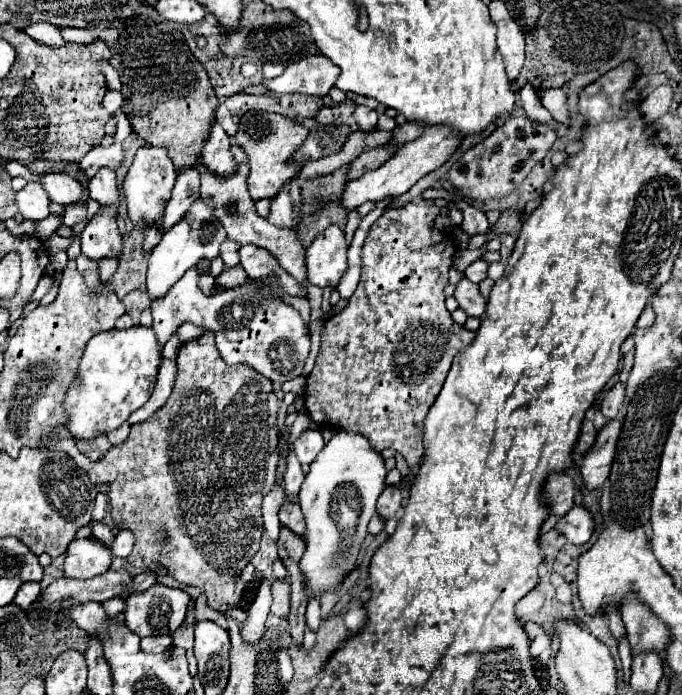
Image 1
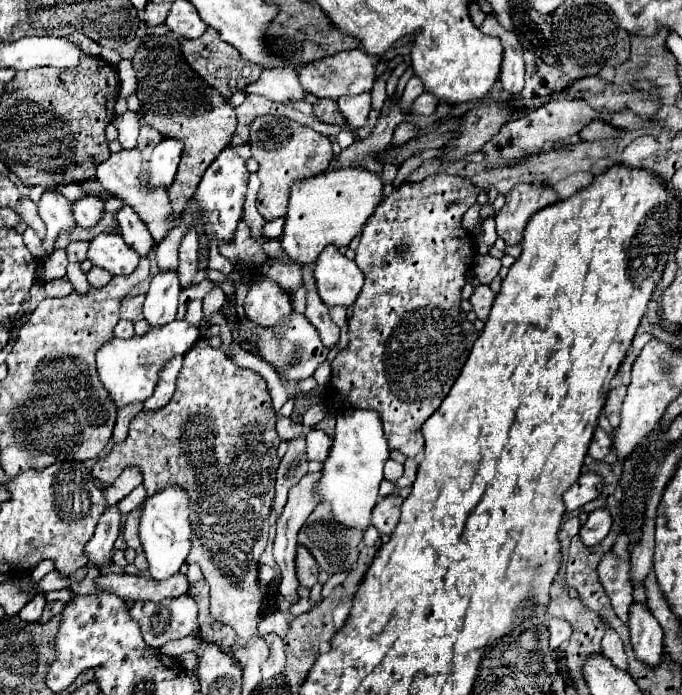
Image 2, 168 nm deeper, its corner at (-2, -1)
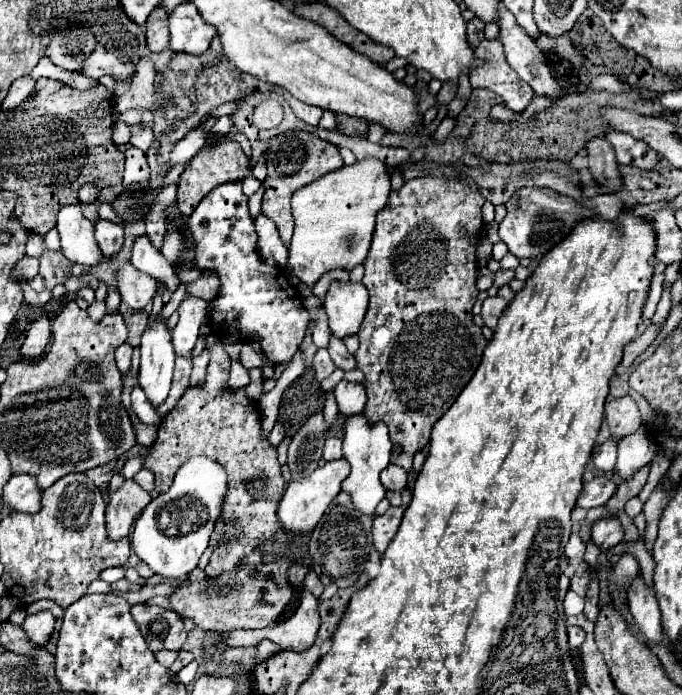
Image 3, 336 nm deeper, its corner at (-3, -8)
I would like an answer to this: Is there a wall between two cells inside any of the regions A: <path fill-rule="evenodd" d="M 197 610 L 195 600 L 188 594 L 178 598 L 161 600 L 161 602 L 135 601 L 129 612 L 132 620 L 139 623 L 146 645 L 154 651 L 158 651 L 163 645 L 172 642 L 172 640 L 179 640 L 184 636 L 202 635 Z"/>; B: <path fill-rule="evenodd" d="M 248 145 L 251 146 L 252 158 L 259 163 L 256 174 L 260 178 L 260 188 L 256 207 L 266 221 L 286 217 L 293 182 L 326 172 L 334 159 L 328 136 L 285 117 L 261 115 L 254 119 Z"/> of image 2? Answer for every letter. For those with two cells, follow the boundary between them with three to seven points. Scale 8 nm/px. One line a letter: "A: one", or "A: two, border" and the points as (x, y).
A: one
B: one

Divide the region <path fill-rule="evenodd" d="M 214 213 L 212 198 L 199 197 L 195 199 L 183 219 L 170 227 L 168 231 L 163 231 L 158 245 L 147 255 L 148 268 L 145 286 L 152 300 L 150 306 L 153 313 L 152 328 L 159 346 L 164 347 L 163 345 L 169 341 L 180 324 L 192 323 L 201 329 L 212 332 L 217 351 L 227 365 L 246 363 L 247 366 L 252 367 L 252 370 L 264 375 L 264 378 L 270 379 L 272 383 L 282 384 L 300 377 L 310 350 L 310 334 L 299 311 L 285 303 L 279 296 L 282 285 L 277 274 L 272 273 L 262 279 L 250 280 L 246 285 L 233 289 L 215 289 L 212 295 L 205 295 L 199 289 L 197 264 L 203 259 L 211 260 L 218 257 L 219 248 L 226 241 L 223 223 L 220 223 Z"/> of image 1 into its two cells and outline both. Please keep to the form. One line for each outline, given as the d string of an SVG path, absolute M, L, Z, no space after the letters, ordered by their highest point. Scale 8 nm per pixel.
M199 197L193 201L181 221L170 227L168 231L162 232L158 245L147 255L148 268L145 286L151 300L163 298L187 270L197 267L203 259L211 260L219 256L219 248L226 241L226 232L223 223L220 223L214 213L212 198Z
M187 270L163 298L152 300L152 328L159 346L164 347L180 324L192 323L212 332L217 351L227 365L246 363L272 383L300 377L310 350L310 334L299 311L279 296L282 285L277 274L205 295L199 289L197 270Z

